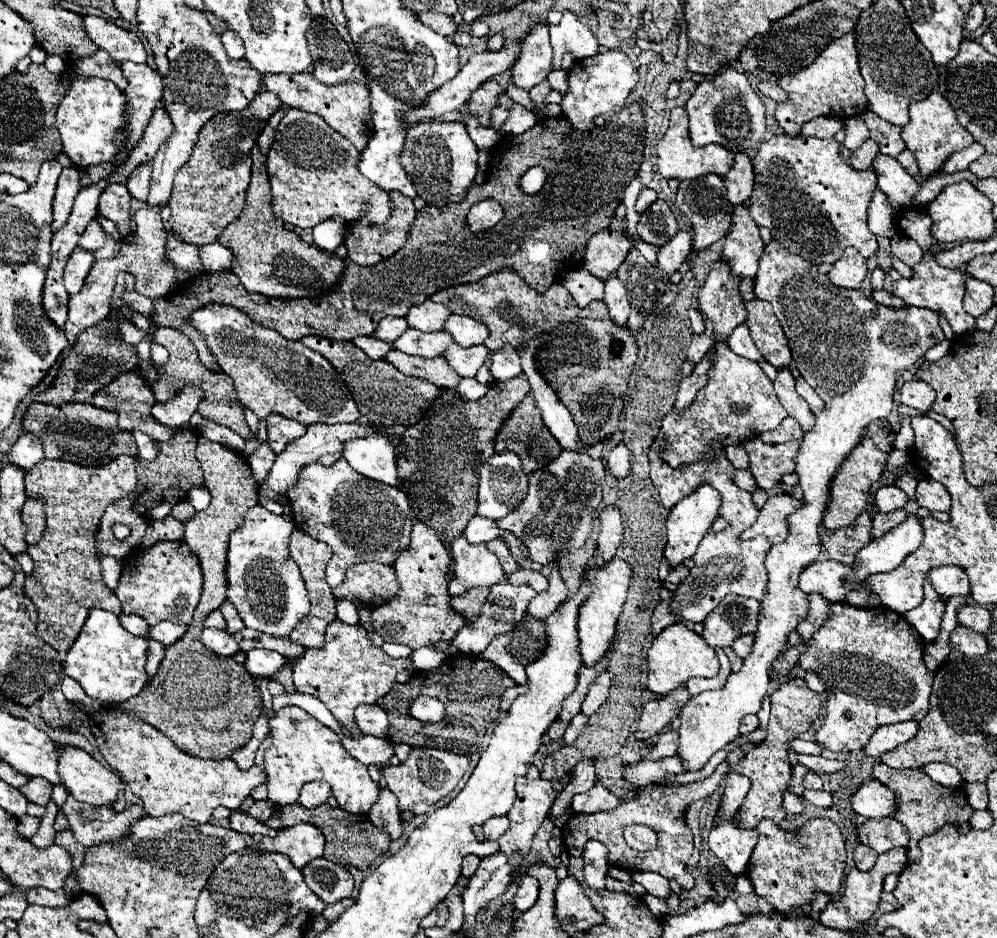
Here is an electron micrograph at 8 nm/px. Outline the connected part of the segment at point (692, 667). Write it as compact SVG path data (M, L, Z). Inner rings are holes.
M675 623L663 629L653 639L647 655L647 685L657 695L667 695L669 691L685 685L691 677L715 677L717 671L719 661L713 647L709 647L705 639L691 631L685 623Z

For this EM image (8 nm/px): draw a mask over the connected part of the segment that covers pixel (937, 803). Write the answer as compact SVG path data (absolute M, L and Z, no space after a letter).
M877 761L873 765L873 777L889 787L893 793L897 793L897 809L893 819L897 819L901 825L907 827L910 841L907 846L907 860L909 863L918 862L921 858L921 850L918 848L918 841L921 837L935 833L947 823L967 823L973 815L973 807L969 805L965 793L961 789L947 789L943 785L937 785L929 775L925 775L921 769L891 769L885 763Z

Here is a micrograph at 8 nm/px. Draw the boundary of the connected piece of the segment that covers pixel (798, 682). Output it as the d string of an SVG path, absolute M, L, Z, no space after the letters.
M791 679L781 683L769 699L771 699L771 721L767 727L767 737L763 743L751 747L741 761L741 773L751 779L751 789L739 809L741 827L757 827L757 823L763 819L773 819L777 823L785 819L783 795L791 775L791 763L787 759L787 743L795 739L799 733L807 731L821 711L821 697L809 691L803 679Z

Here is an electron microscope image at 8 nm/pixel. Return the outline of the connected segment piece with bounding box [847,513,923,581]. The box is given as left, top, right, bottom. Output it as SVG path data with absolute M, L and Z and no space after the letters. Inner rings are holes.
M909 513L901 525L897 525L893 531L887 531L881 539L873 539L873 543L857 553L853 573L847 577L847 581L865 581L873 573L893 571L921 545L921 539L921 519L915 513Z

